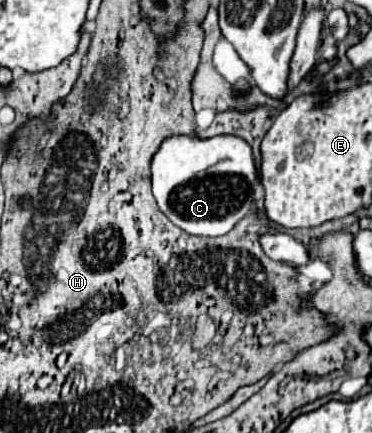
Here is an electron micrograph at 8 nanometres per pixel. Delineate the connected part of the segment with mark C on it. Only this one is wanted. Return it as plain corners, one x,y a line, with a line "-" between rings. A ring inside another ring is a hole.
186,134
164,138
150,162
152,194
160,210
194,236
222,236
242,220
252,204
256,166
250,146
238,136
192,138

